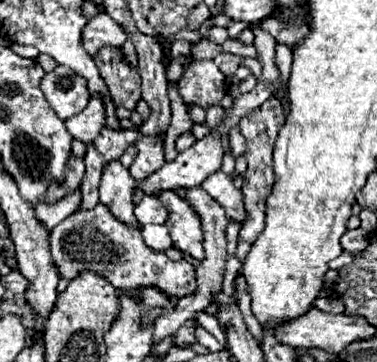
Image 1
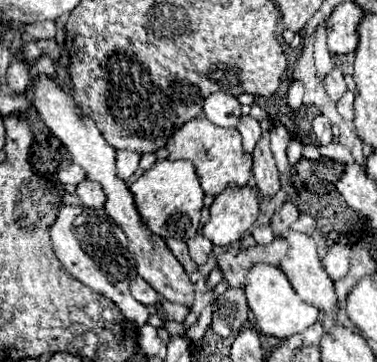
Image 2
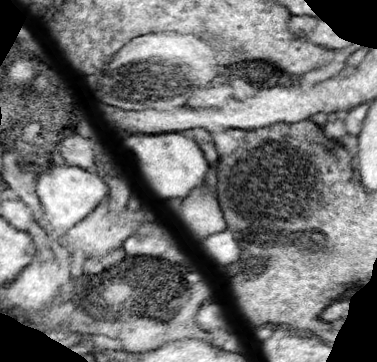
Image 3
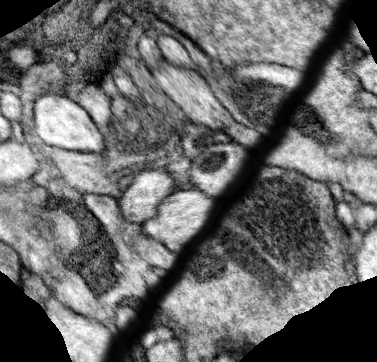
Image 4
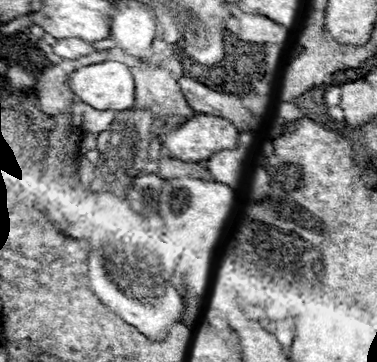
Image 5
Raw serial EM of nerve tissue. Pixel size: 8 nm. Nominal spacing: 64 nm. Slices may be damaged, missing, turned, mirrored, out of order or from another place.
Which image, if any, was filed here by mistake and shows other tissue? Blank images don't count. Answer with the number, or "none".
1

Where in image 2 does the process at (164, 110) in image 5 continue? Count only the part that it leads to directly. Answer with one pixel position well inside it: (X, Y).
(306, 272)

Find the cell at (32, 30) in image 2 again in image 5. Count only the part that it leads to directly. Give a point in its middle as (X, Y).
(284, 332)

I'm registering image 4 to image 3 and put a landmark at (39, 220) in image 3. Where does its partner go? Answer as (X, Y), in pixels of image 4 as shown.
(22, 120)

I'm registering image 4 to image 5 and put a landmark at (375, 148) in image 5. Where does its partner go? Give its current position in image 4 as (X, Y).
(209, 354)

